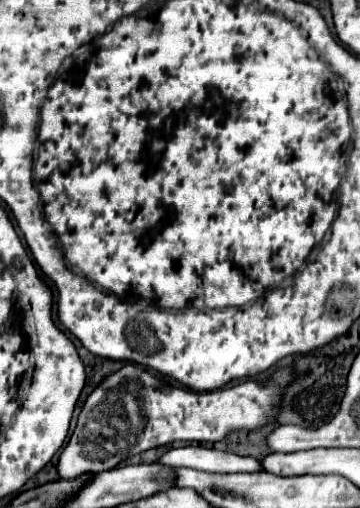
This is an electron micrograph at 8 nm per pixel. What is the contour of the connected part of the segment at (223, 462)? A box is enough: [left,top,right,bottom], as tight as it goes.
[160,447,260,473]

